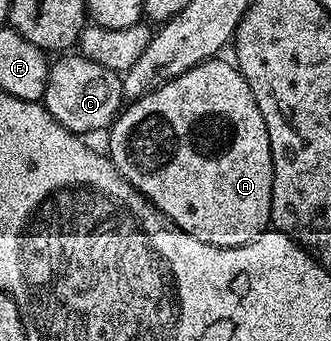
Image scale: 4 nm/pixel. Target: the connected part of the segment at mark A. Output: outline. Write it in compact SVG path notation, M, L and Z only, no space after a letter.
M216 56L208 62L202 62L191 68L189 72L174 78L171 82L156 87L150 94L144 94L143 97L132 101L109 127L109 135L111 134L109 157L114 166L121 172L121 176L125 180L129 180L129 184L133 184L133 188L137 188L137 192L145 195L168 222L181 228L189 236L195 236L197 240L214 246L244 246L271 226L271 197L273 196L273 176L275 173L271 159L269 132L265 128L261 108L257 108L257 100L253 100L253 92L238 65L232 64L230 61L228 61L229 63L222 62L221 59L222 57Z

